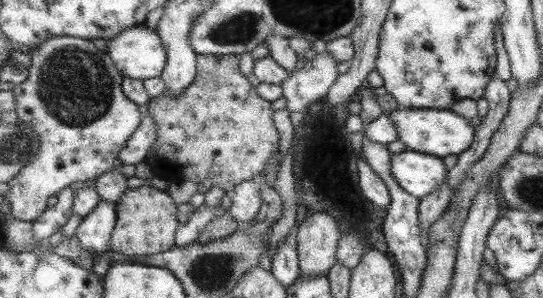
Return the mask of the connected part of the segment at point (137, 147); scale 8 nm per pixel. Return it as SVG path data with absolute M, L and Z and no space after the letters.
M143 107L142 124L122 149L119 160L122 164L140 164L150 154L150 149L158 141L158 124L150 108Z

